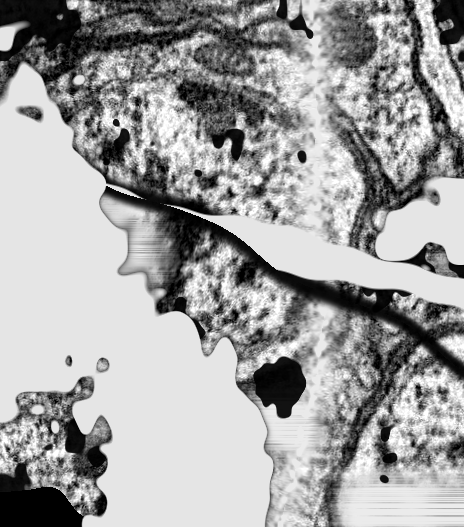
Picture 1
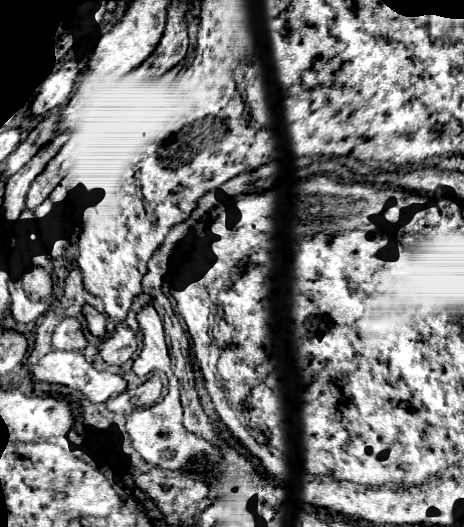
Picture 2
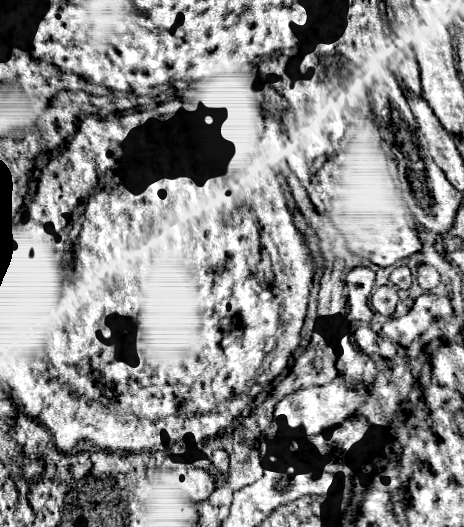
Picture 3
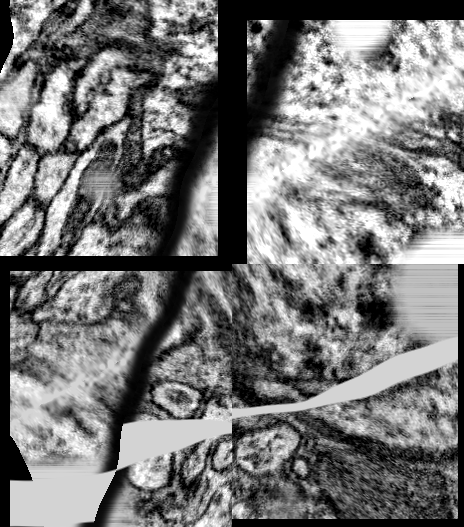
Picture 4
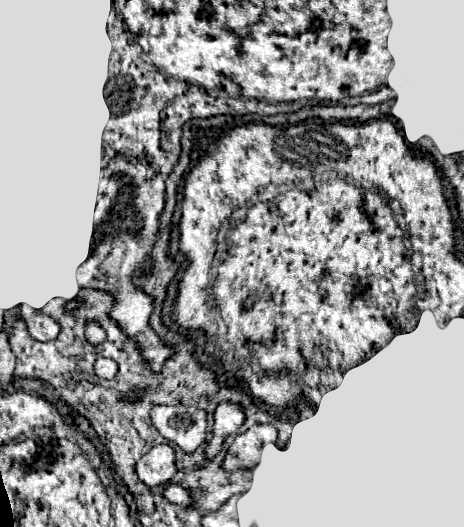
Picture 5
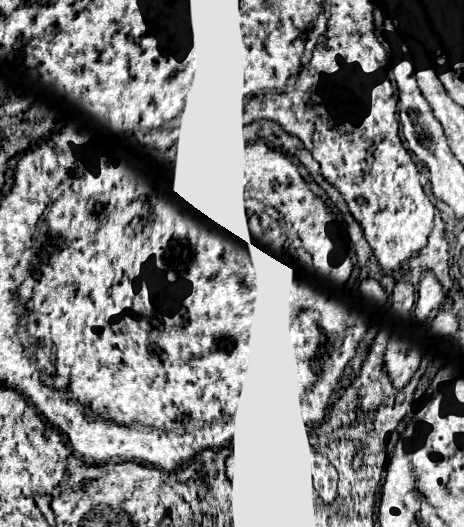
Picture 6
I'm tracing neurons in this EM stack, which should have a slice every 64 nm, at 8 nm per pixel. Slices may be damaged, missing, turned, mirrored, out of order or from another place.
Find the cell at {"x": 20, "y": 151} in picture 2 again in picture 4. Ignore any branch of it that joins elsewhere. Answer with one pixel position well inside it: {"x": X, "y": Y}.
{"x": 19, "y": 185}

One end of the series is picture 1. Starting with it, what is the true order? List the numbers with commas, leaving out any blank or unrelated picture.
1, 6, 2, 3, 5, 4

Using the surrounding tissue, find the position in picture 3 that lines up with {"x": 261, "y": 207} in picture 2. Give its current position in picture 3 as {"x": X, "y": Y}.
{"x": 264, "y": 128}

